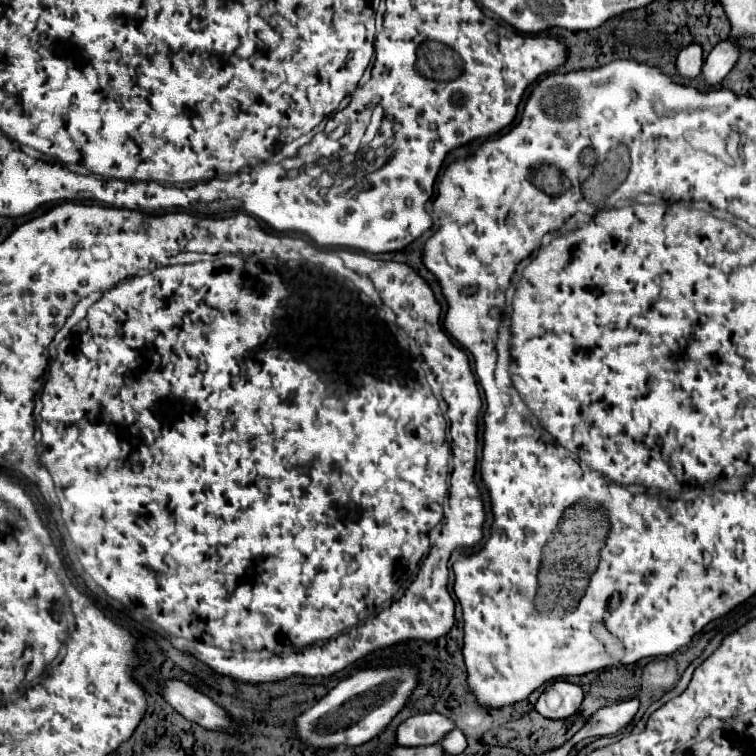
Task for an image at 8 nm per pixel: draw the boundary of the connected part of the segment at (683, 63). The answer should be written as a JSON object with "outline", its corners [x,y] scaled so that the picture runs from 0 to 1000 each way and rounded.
{"outline":[[[910,58],[902,63],[902,69],[897,71],[897,98],[907,106],[918,106],[926,93],[929,93],[929,85],[931,85],[931,69],[929,69],[929,61],[926,58]]]}

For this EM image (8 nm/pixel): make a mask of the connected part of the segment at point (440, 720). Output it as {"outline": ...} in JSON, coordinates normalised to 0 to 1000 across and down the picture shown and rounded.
{"outline":[[[571,942],[571,944],[553,944],[534,952],[524,966],[524,979],[529,987],[563,987],[582,981],[593,968],[598,968],[603,958],[590,947]]]}

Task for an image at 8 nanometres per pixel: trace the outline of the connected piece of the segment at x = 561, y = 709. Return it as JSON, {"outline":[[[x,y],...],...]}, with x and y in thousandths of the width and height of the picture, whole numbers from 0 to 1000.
{"outline":[[[738,899],[714,918],[706,937],[722,950],[751,950],[765,939],[765,934],[770,931],[770,923],[772,923],[772,915],[765,905]]]}

